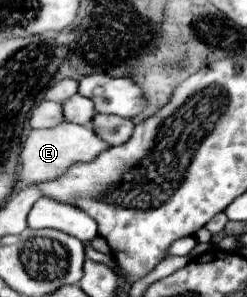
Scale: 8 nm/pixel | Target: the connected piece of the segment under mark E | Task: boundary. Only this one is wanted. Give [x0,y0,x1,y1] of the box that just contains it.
[19,122,111,184]

